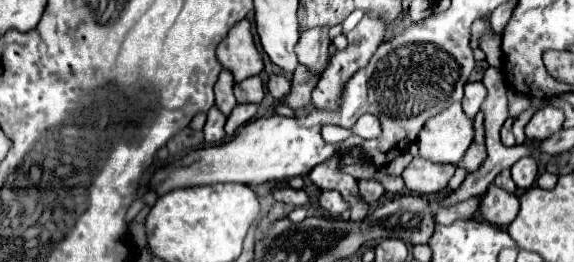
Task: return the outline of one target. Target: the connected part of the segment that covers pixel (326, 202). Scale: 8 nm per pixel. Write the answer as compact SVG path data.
M337 190L321 192L321 196L319 196L319 204L321 204L321 208L327 210L331 216L341 216L345 210L349 210L347 200L345 200Z

